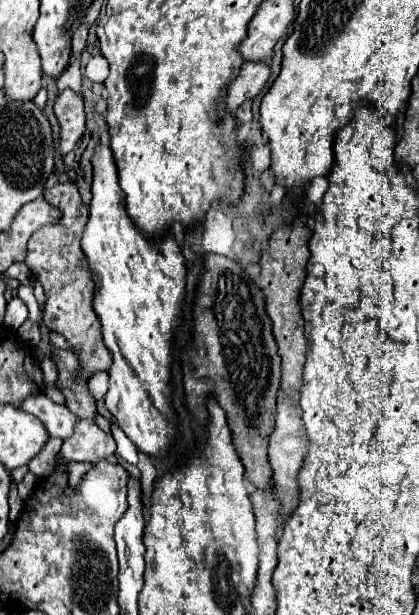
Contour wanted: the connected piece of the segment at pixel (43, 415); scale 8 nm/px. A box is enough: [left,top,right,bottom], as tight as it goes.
[20,393,76,439]

